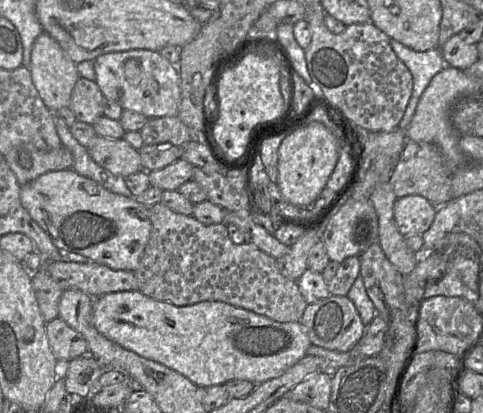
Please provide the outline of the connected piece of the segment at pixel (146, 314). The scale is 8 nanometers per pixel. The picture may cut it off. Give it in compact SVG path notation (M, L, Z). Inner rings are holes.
M139 290L113 292L94 298L92 323L99 333L137 355L158 362L186 377L196 387L247 380L255 385L278 377L307 355L311 346L299 322L280 323L253 311L220 301L175 306L150 298Z

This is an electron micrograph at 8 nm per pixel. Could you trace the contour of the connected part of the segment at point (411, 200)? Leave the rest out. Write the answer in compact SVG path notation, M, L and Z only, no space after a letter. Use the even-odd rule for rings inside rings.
M420 195L398 198L394 204L394 219L404 237L422 236L432 225L437 208Z

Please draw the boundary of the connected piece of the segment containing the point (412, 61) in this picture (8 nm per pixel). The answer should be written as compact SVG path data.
M390 39L390 45L413 76L412 95L397 127L397 129L406 130L417 109L423 92L432 78L446 66L446 62L442 50L439 48L418 52L394 39Z

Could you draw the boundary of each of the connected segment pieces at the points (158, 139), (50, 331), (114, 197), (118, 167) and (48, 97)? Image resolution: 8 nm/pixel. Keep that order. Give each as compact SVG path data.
M178 116L151 118L139 131L144 145L170 143L185 145L193 133Z
M61 318L46 323L46 334L50 349L60 364L89 355L84 337Z
M72 168L49 171L35 180L21 186L22 206L32 219L48 234L61 252L73 252L90 261L108 266L113 270L135 272L139 267L145 247L149 241L152 225L150 208L136 201L105 189L94 180L79 175Z
M96 136L87 151L98 165L123 178L143 170L138 150L124 139Z
M46 32L33 43L29 70L39 96L51 112L69 106L80 75L76 64Z

